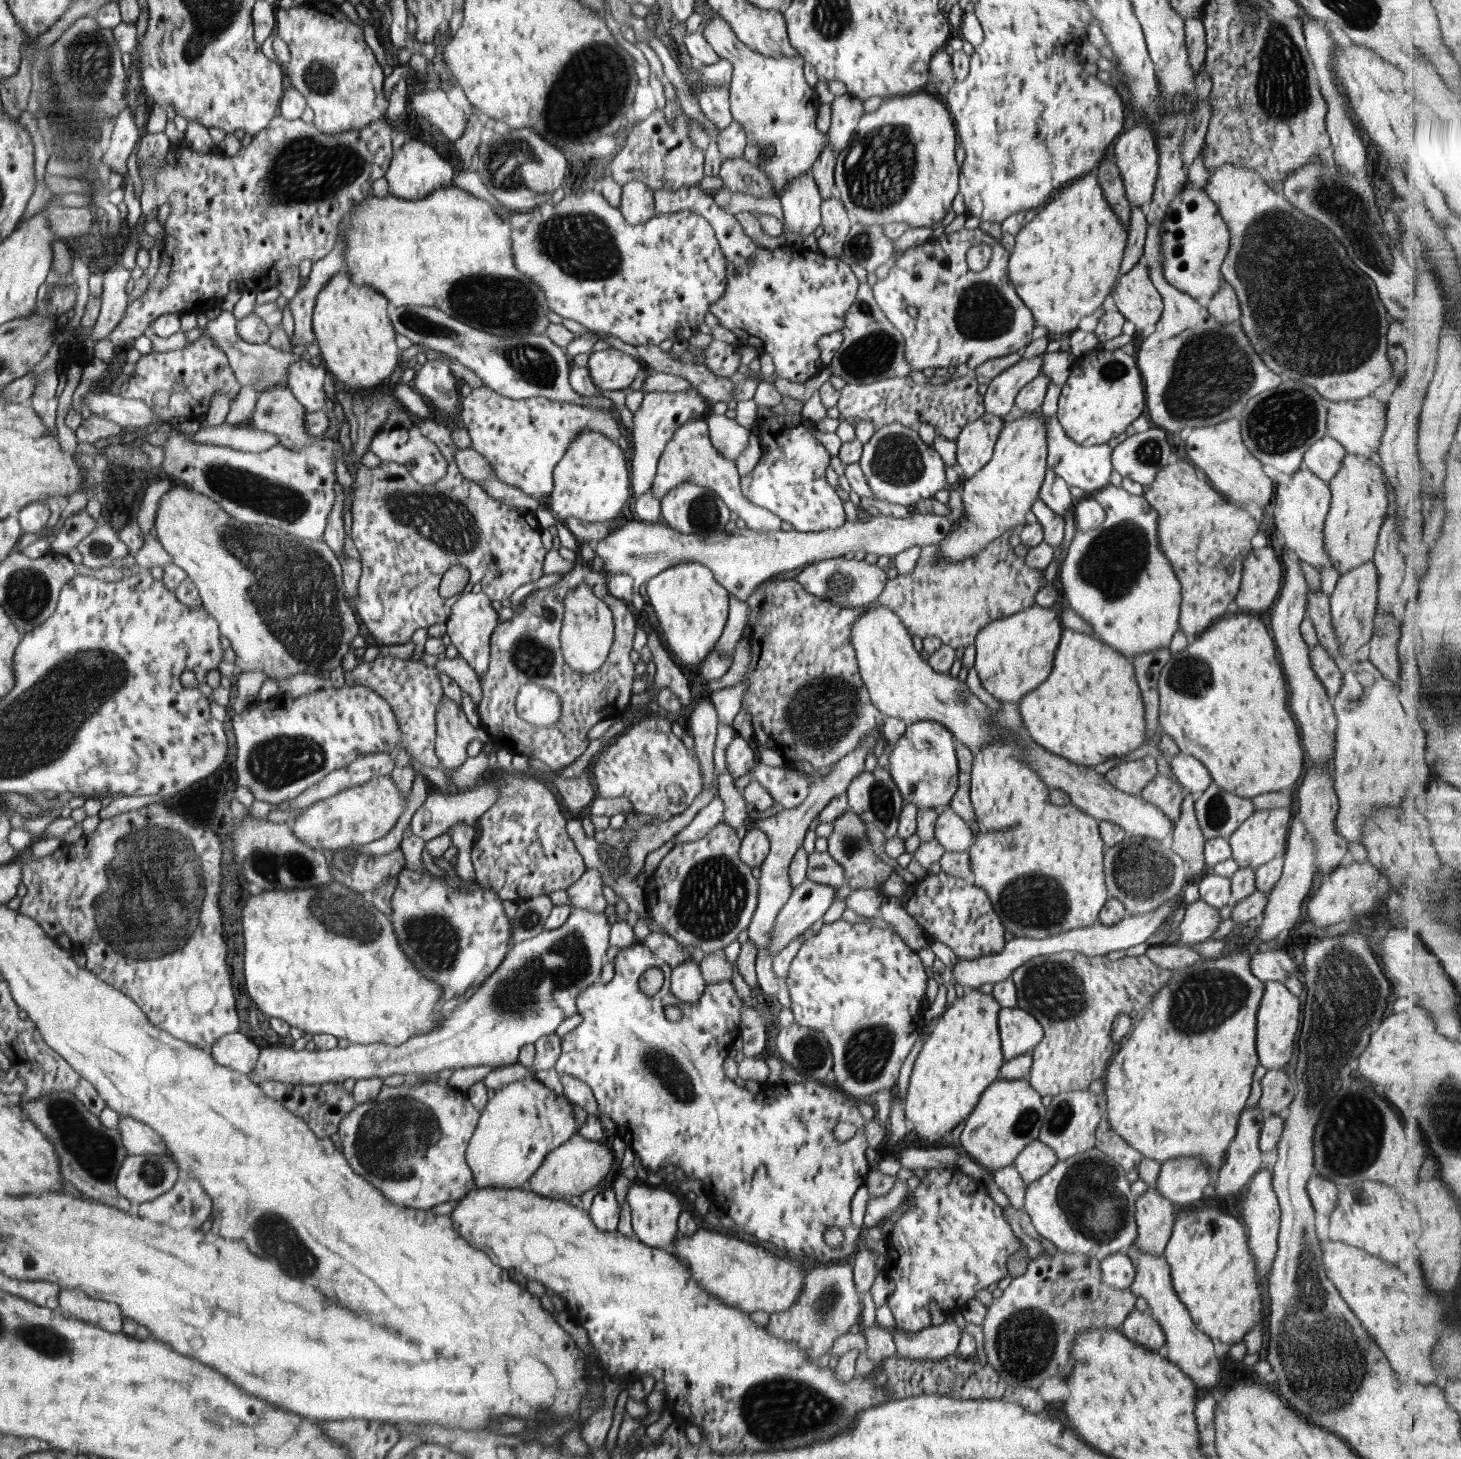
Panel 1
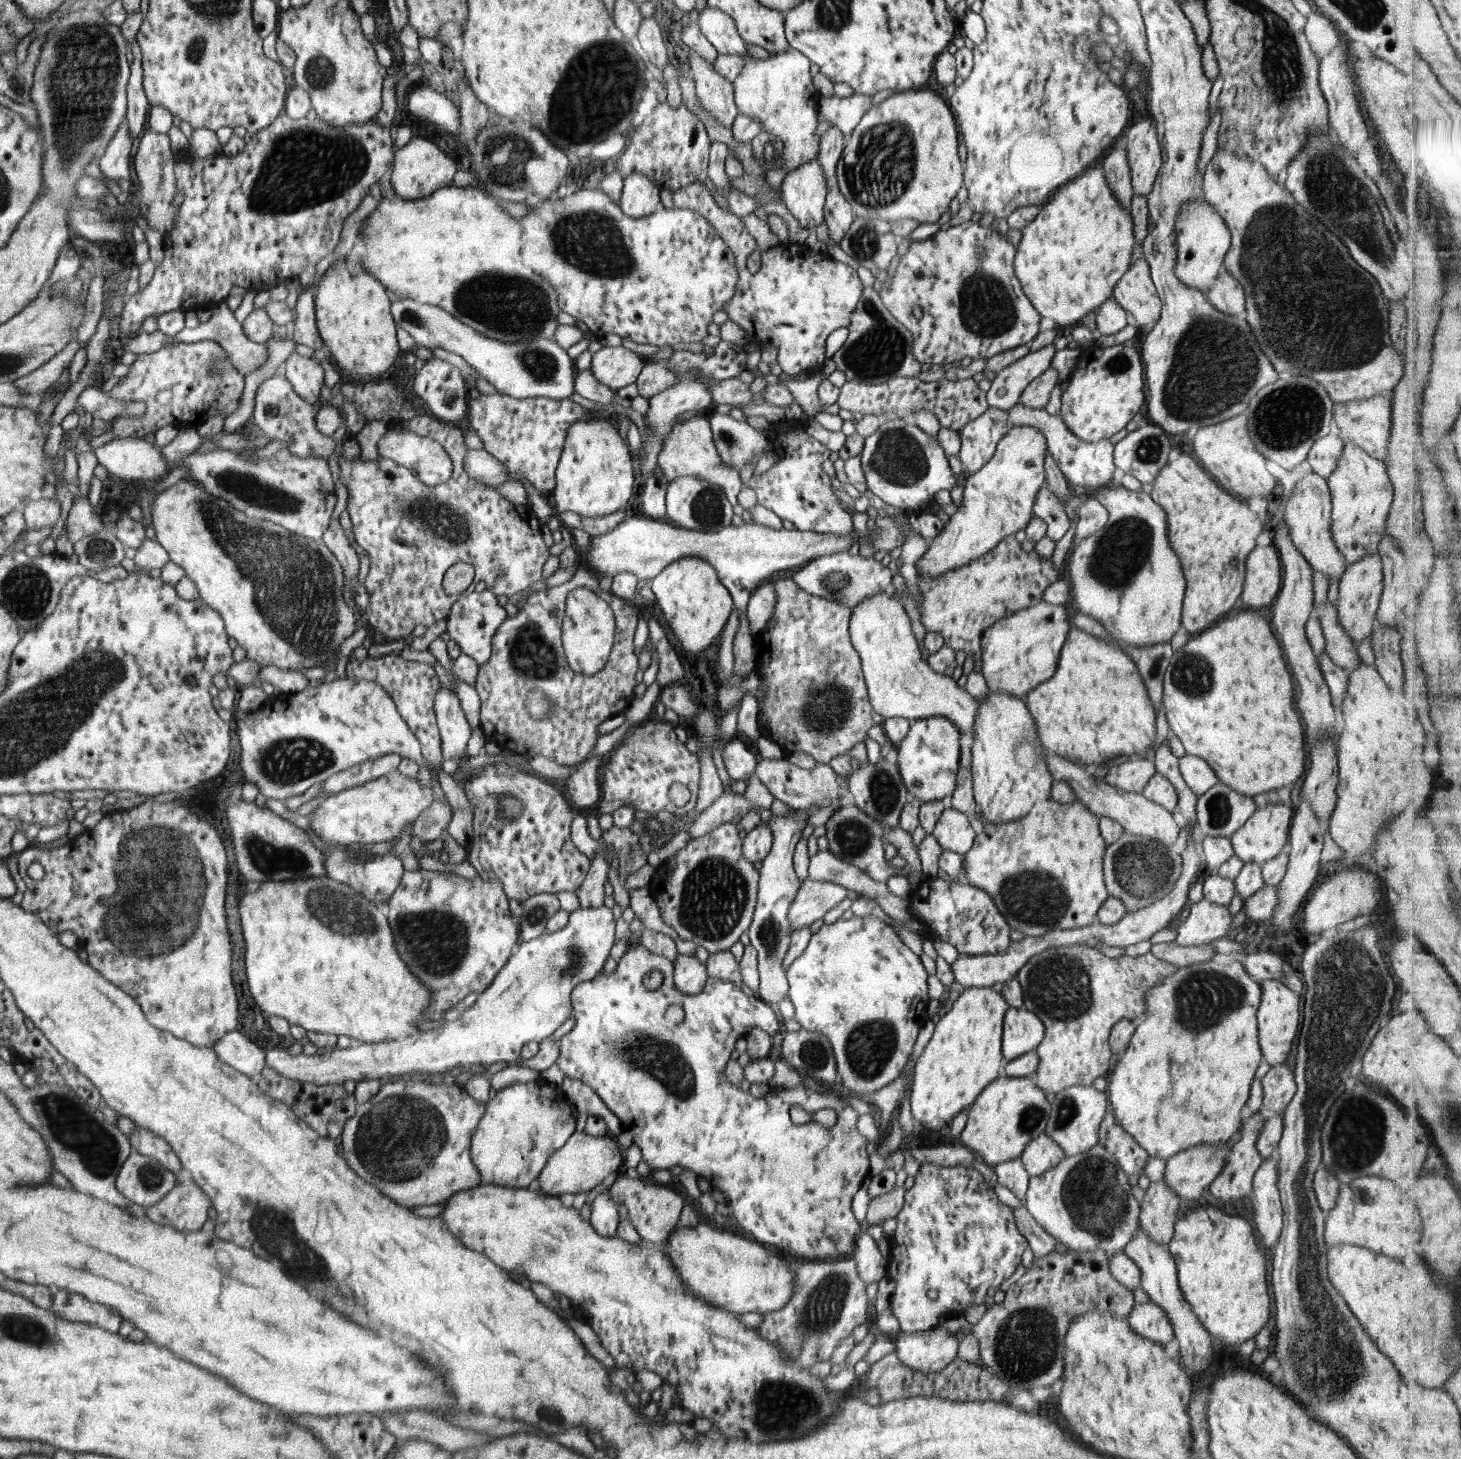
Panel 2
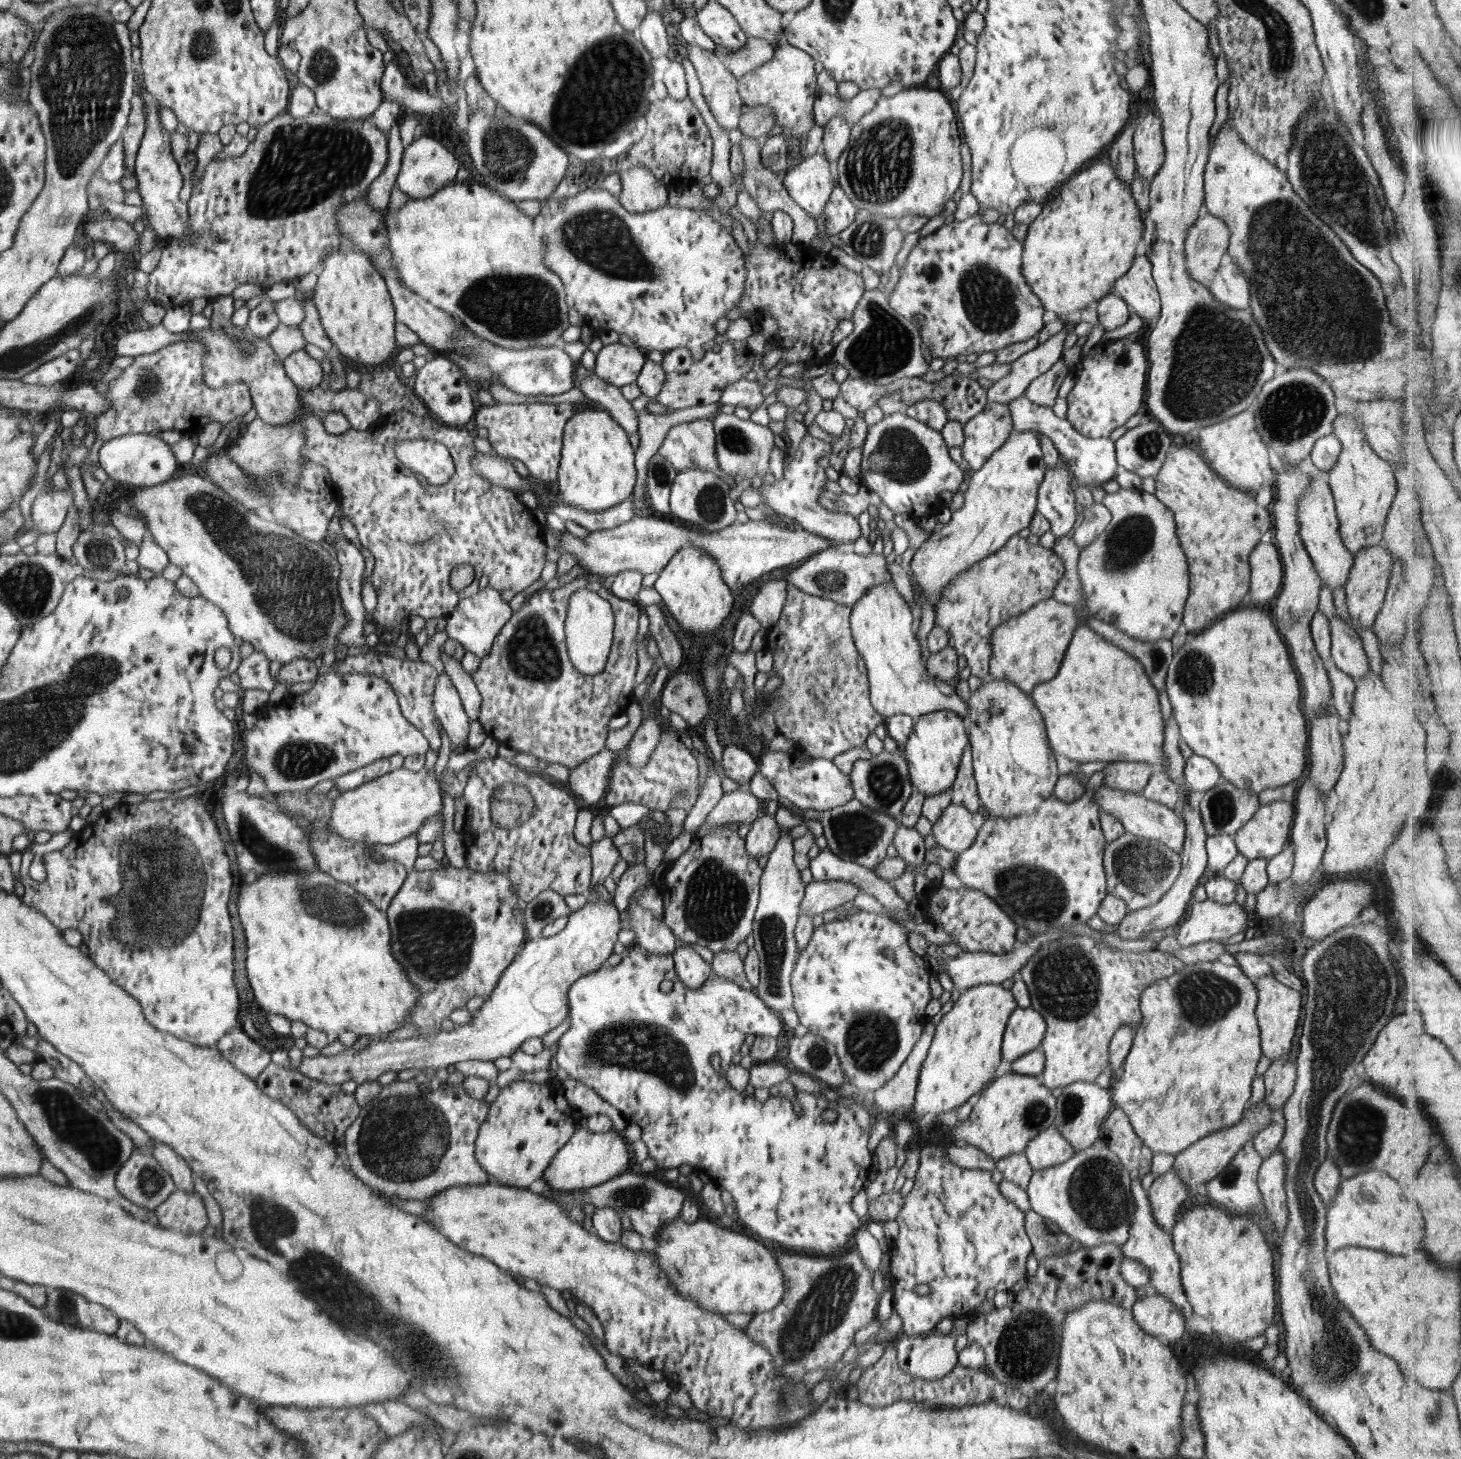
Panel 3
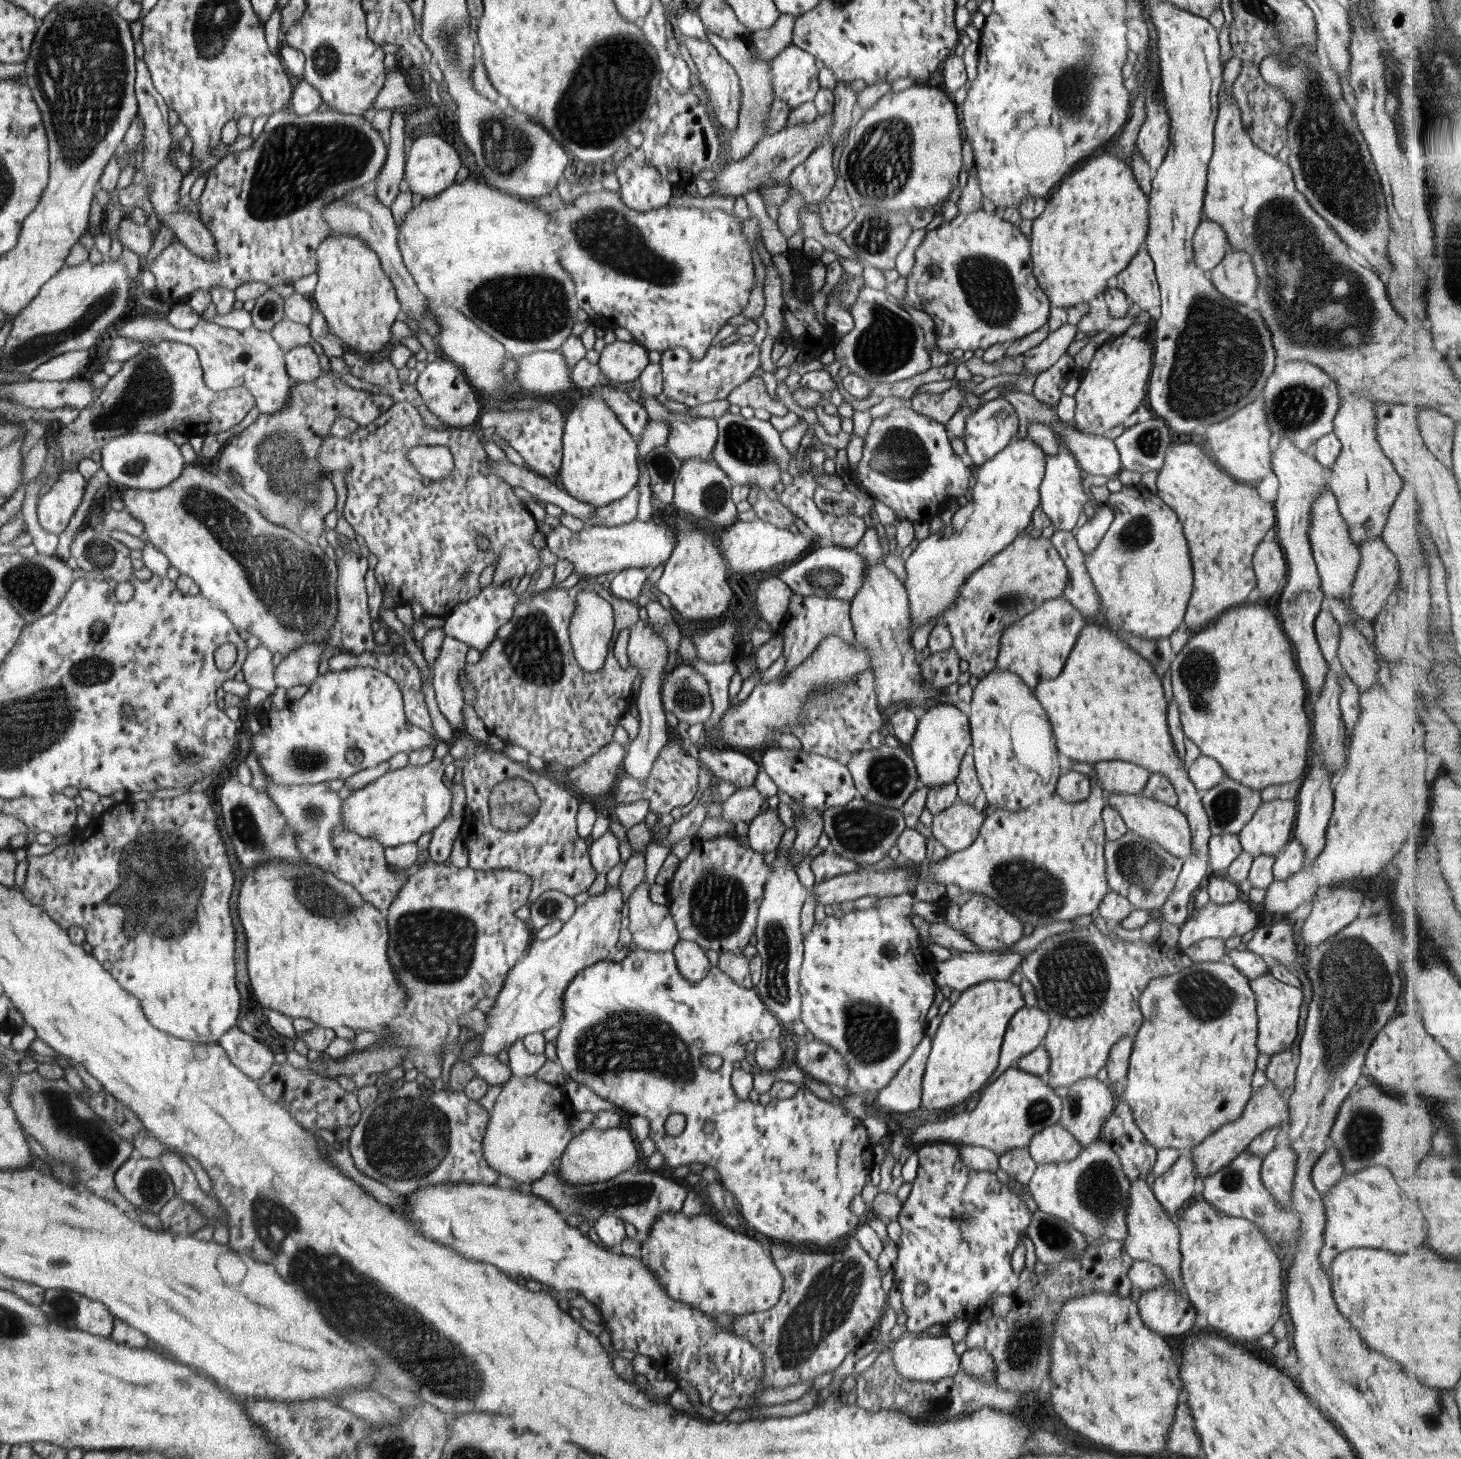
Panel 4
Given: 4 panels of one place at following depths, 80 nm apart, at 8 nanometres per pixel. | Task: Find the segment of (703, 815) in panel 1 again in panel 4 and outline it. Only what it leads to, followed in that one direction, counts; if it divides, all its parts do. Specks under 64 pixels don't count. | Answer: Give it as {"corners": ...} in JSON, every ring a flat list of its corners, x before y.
{"corners":[[753,786,738,787,726,801,721,802,723,810,723,818,726,821,736,825,738,821,750,824,754,817,761,812,762,804,764,804,765,796,758,792]]}

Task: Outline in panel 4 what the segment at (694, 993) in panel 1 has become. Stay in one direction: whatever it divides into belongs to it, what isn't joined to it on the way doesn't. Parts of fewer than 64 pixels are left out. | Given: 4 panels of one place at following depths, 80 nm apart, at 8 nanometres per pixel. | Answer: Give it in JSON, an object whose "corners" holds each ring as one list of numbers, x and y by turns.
{"corners":[[679,939,672,951,678,971,693,983,702,980,712,968,706,951,697,942]]}

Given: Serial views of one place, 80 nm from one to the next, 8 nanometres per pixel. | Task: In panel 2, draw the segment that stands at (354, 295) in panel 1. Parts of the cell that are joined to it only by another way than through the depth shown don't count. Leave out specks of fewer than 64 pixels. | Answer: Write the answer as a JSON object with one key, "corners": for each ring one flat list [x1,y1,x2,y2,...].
{"corners":[[341,258,334,261,319,278,315,294,315,317,320,340,324,346,328,346,331,361,341,375,342,381,359,383,365,380,376,380,384,376,386,370,390,370,390,366,400,354,400,348,396,342,394,316,390,314,390,300,384,290,384,284,372,276,360,262,350,262,347,258]]}

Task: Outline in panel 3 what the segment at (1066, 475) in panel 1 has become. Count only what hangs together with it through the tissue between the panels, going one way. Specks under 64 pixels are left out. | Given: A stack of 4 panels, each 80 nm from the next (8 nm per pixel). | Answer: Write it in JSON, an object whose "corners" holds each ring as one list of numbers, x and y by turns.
{"corners":[[1020,396,1011,400,1009,404,1010,416,1012,416,1013,429,1016,431,1041,432,1054,441,1056,450,1060,453,1060,459,1072,471,1075,485,1101,486,1103,483,1116,478,1118,468,1115,442,1110,437,1090,438,1081,435,1072,428,1068,420,1062,420,1055,416,1052,407,1042,407,1030,402,1026,396]]}

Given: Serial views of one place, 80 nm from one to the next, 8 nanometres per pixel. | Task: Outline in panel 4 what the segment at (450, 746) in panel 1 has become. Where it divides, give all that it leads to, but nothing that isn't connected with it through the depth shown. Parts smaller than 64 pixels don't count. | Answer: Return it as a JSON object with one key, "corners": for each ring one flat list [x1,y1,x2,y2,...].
{"corners":[[445,634,440,654,431,670,433,687,440,712,447,718,454,733,464,733,462,708,465,700,459,678,467,663,469,646,461,640]]}

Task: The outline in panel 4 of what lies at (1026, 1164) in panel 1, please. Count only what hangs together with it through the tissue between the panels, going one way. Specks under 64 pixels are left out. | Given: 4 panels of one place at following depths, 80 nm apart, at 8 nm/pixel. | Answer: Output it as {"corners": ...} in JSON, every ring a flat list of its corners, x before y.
{"corners":[[1060,1122,1037,1132,1027,1146,1037,1165,1072,1160,1082,1148,1080,1141]]}

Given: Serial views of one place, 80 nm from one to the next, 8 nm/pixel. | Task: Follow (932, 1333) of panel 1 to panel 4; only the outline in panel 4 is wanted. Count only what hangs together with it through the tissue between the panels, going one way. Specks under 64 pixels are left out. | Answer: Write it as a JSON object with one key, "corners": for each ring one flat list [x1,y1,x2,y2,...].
{"corners":[[905,1333,890,1347,896,1371,906,1380,934,1382,954,1376,960,1370,961,1358,954,1351,954,1342,948,1335,941,1337]]}

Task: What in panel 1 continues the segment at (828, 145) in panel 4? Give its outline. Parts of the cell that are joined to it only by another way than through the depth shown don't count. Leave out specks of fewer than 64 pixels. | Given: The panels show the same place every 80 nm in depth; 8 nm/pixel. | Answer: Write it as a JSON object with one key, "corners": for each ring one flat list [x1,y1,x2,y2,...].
{"corners":[[811,170,791,180,780,198,788,230,807,236,821,226,823,200]]}

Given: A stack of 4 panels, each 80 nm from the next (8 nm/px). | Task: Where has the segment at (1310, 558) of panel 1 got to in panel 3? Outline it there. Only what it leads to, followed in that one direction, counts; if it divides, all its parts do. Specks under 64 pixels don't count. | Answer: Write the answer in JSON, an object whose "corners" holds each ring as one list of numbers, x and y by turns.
{"corners":[[1321,477,1312,478,1308,489,1298,502,1297,515,1299,522,1299,535,1312,559,1318,576,1326,588,1332,591,1342,587,1348,580,1350,569,1354,564,1354,556,1345,547,1339,531,1339,520,1335,509,1335,500,1328,482]]}

